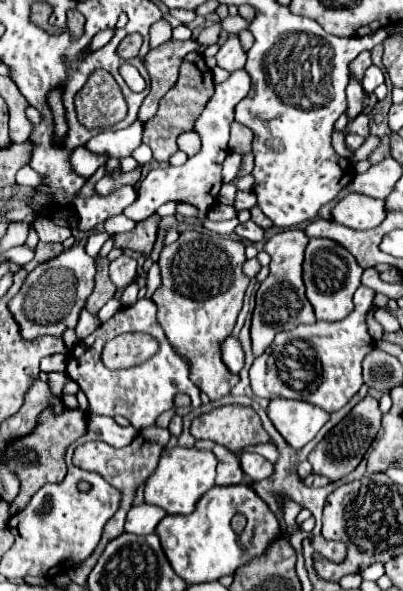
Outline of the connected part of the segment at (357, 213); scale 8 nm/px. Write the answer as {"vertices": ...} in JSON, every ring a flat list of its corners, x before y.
{"vertices":[[347,193,331,211,333,221,349,229,373,229,385,219,383,201,363,193]]}

